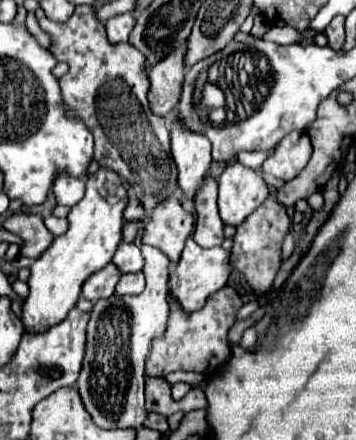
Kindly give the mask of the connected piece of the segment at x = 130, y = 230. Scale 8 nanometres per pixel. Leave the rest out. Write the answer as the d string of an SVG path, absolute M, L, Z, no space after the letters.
M143 221L125 223L125 227L123 227L123 241L125 241L125 243L133 243L133 241L135 241L135 237L137 237L137 233L139 233L143 227L145 227L145 223L143 223Z

